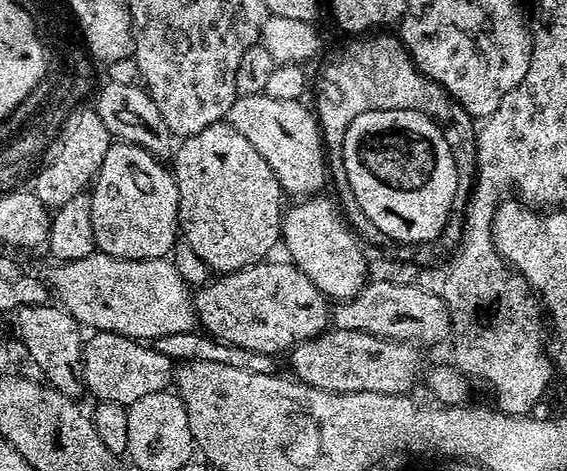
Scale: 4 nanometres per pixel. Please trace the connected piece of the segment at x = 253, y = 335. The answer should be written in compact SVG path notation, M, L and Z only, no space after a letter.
M261 262L252 264L249 268L240 268L236 272L225 272L217 275L211 282L203 285L195 293L194 303L196 306L196 319L199 327L203 329L207 335L215 336L217 340L224 340L227 344L234 346L246 346L246 350L254 350L255 352L271 352L273 354L287 353L289 350L302 343L304 340L312 339L325 331L330 324L330 316L328 320L328 304L330 305L329 297L318 290L318 286L314 286L314 282L310 282L310 278L306 278L306 274L302 274L302 270L297 268L291 262L283 262L284 264L268 264L269 262Z

